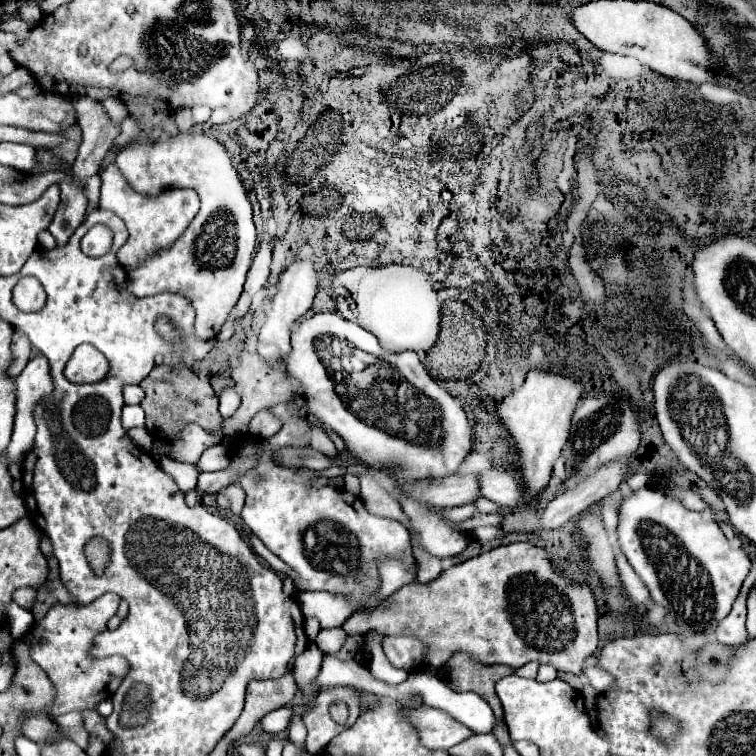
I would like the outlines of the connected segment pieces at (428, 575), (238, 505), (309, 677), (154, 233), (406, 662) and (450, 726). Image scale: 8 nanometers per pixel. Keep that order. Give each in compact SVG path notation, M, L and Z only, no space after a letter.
M415 547L415 559L419 563L419 569L417 569L417 581L419 583L427 583L427 581L433 581L437 575L441 575L443 567L441 567L441 561L437 557L431 557L427 555L425 551L421 551L419 547Z
M231 484L225 489L224 493L229 499L231 512L240 515L245 502L245 492L243 489L238 485Z
M311 643L305 653L301 653L295 660L293 667L293 677L301 689L301 693L305 695L307 701L313 699L315 695L315 678L320 672L322 663L322 652L317 649L315 643Z
M115 163L107 165L101 175L101 199L99 207L113 211L117 217L121 217L129 229L127 243L119 249L117 259L119 263L129 271L137 269L141 263L145 263L153 253L169 249L179 235L189 227L193 217L199 211L199 195L193 189L167 189L159 195L141 195L137 193L127 179L121 175Z
M383 635L383 651L393 667L413 671L415 661L417 661L417 665L421 665L429 649L427 649L427 643L419 637Z
M417 707L407 711L407 719L417 727L419 739L431 749L449 749L471 737L471 729L451 719L445 711L433 707Z

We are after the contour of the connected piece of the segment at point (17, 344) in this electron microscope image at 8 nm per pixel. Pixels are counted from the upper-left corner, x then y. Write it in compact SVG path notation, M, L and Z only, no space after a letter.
M15 329L15 335L13 335L11 353L13 353L13 363L7 369L7 373L15 377L15 375L19 375L23 371L23 367L29 361L29 355L31 355L31 343L27 341L27 335L25 333L19 333L17 329Z

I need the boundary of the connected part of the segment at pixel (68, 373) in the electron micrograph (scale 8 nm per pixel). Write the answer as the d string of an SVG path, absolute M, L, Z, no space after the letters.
M88 344L79 345L65 367L65 377L71 383L91 383L107 375L109 363L104 355Z

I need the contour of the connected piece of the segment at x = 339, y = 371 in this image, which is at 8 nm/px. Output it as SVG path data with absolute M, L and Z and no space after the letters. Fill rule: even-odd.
M315 313L301 321L291 333L291 353L283 359L285 371L295 377L309 401L309 409L325 425L329 425L347 445L347 451L355 455L363 465L387 473L395 485L405 487L417 481L441 479L457 473L457 467L465 461L473 447L473 431L461 403L443 391L425 371L417 353L387 353L381 349L375 335L361 329L359 325L343 319L337 313ZM355 351L375 355L375 369L367 375L369 365L355 365Z

